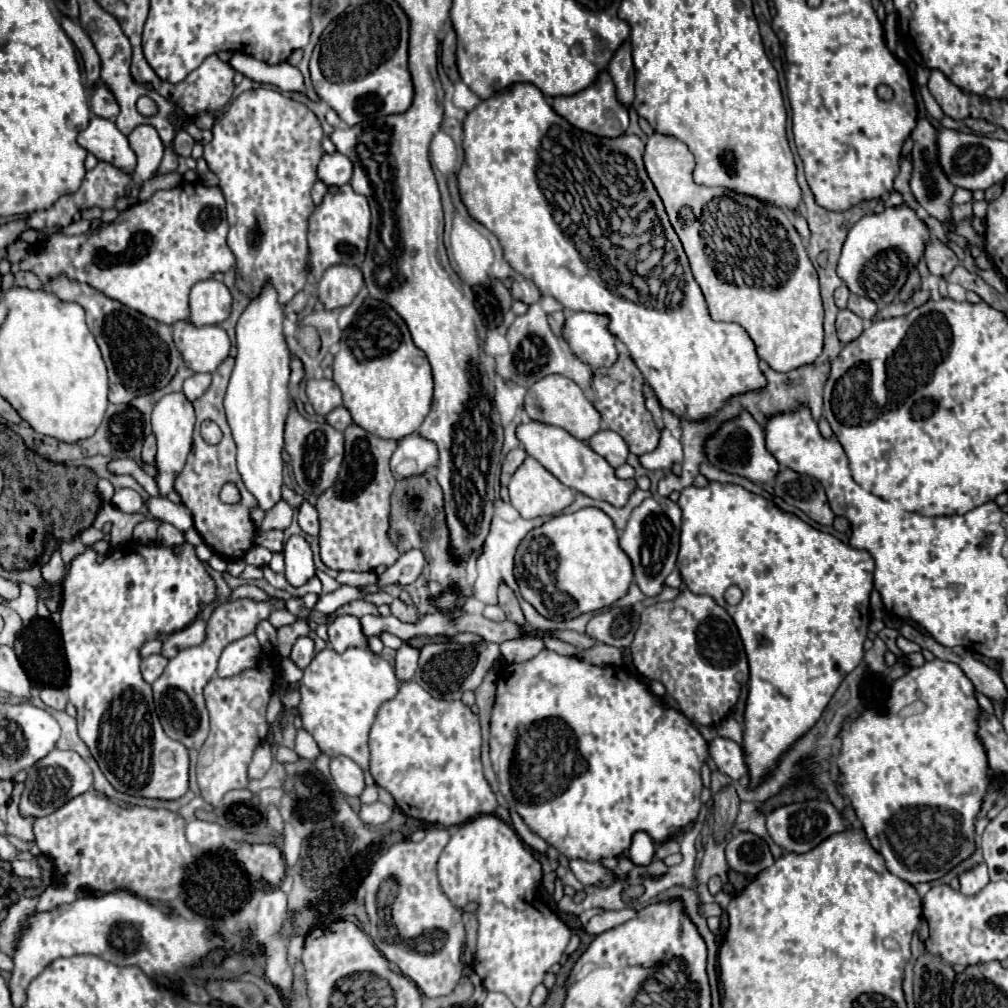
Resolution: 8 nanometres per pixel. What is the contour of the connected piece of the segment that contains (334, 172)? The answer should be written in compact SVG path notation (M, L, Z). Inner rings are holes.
M333 152L333 154L323 154L319 162L319 180L323 180L327 186L343 186L351 180L353 174L353 164L345 154Z

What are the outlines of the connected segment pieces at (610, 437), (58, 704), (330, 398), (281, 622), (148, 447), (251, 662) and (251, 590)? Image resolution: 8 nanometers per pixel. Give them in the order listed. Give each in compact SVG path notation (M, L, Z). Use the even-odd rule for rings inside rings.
M601 430L597 432L595 436L589 438L589 446L601 454L603 458L607 458L607 462L611 466L621 466L627 462L627 456L629 456L629 446L627 442L617 434L617 432L611 432L611 430Z
M43 688L41 700L45 702L45 706L49 706L53 710L65 710L65 704L67 704L67 696L59 688Z
M307 380L307 398L317 414L325 416L333 408L343 406L341 390L333 380Z
M281 608L281 610L273 610L273 614L269 616L269 622L275 626L275 628L281 628L281 626L287 626L287 624L293 624L297 618L291 614L291 612L287 612L285 608Z
M149 436L149 438L145 440L145 444L143 444L143 462L155 466L155 452L157 452L157 448L155 448L155 438Z
M255 634L239 638L223 650L223 654L219 658L217 674L227 678L227 676L235 676L235 674L239 674L247 668L253 668L253 666L259 664L261 654L263 654L261 644L259 644Z
M249 584L232 589L232 592L228 597L228 601L235 601L240 598L250 598L254 601L267 601L269 599L269 595L254 584Z

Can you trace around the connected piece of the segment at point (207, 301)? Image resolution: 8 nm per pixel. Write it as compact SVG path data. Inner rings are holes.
M213 278L197 282L189 294L189 318L193 326L221 324L231 314L231 294L223 282Z

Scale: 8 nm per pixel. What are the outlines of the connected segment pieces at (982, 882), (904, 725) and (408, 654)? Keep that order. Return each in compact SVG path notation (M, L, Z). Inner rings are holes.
M979 864L975 870L969 870L965 874L961 874L961 892L965 896L973 896L979 894L981 888L985 888L989 884L989 874L987 874L987 866Z
M931 660L925 662L919 668L909 668L909 672L901 678L897 678L895 682L891 682L889 688L889 696L885 702L887 712L883 714L877 708L861 708L861 712L857 714L855 720L847 720L847 730L839 732L839 740L841 740L841 750L837 754L837 786L841 796L849 798L857 818L863 822L865 834L869 838L869 844L885 858L887 870L893 872L895 876L899 876L901 880L909 882L909 884L919 884L919 882L933 882L943 878L947 872L951 872L957 864L961 864L961 860L967 860L969 856L973 856L975 852L975 822L977 816L981 812L983 806L983 798L989 790L989 762L987 762L987 752L985 746L981 742L981 738L977 738L977 718L981 718L981 706L977 702L975 696L975 686L973 682L965 676L965 672L953 664L953 662L945 662L945 660Z
M407 642L397 650L397 664L395 672L399 680L411 680L415 670L417 670L417 660L419 660L419 650L409 646Z

